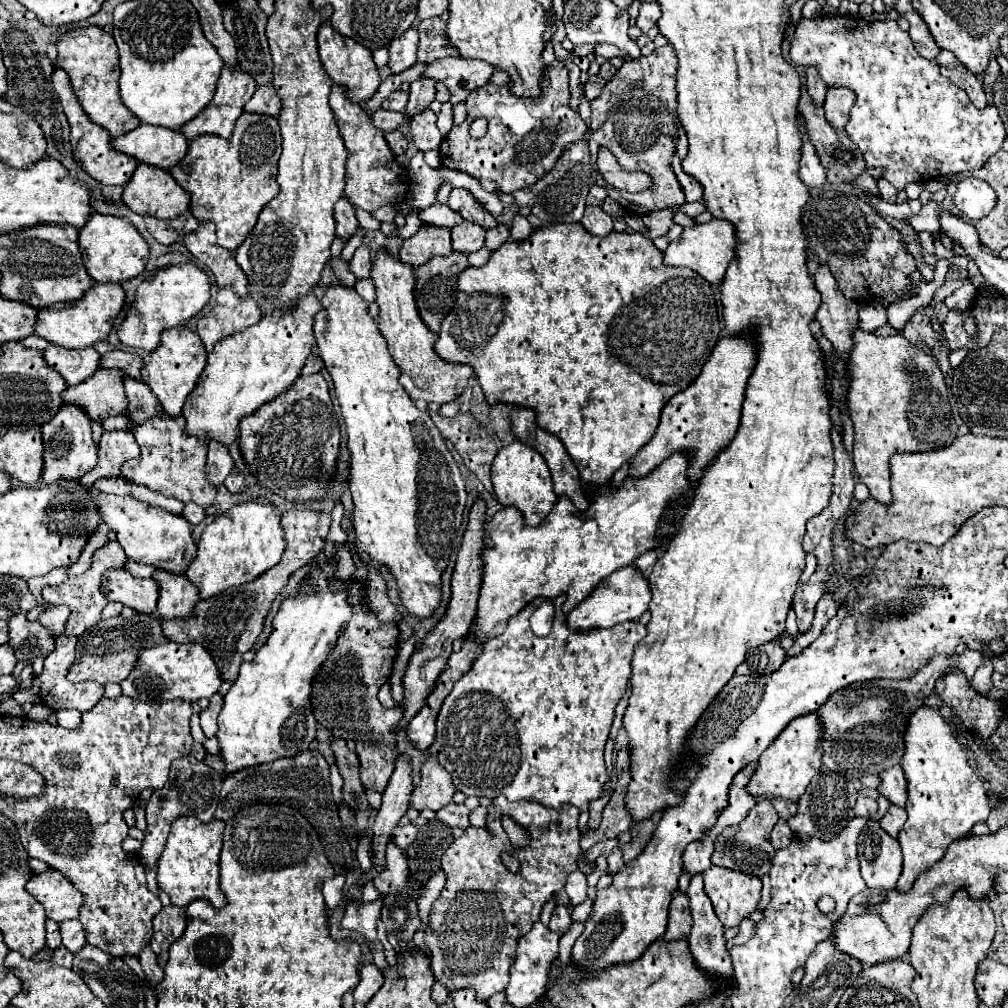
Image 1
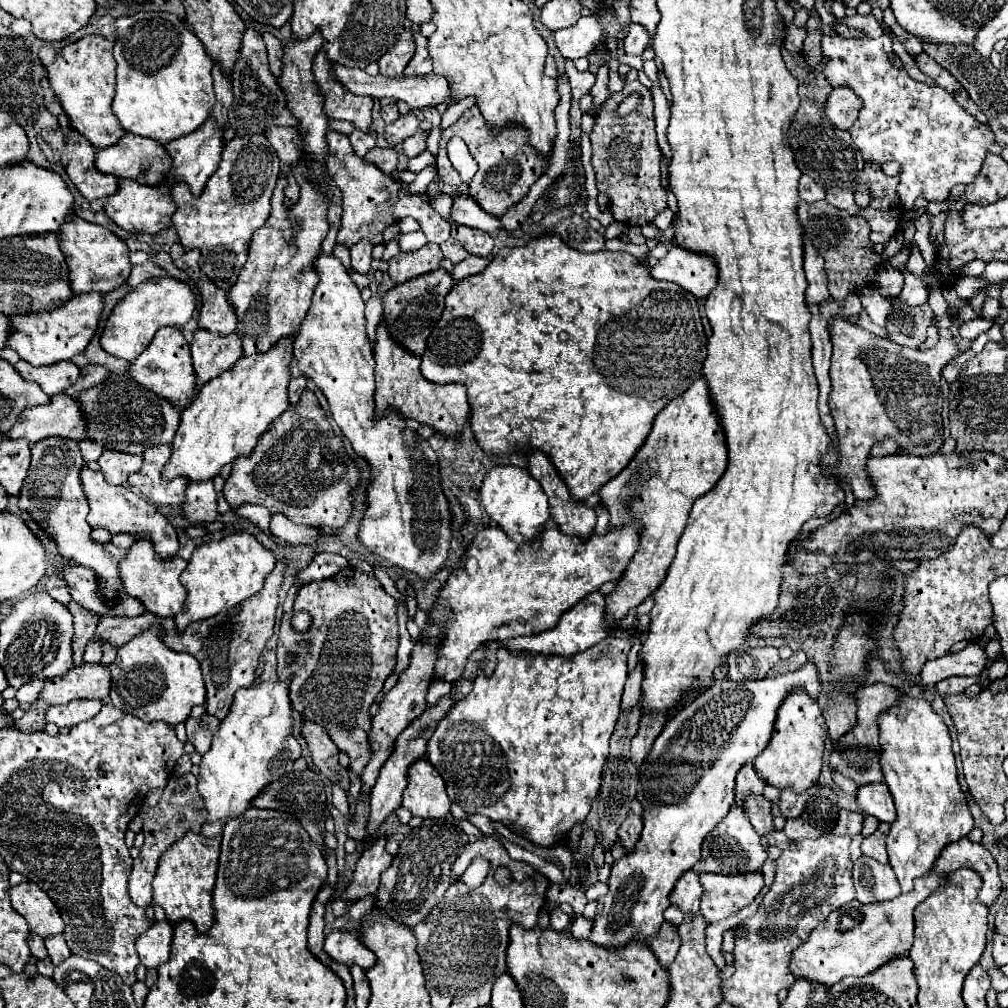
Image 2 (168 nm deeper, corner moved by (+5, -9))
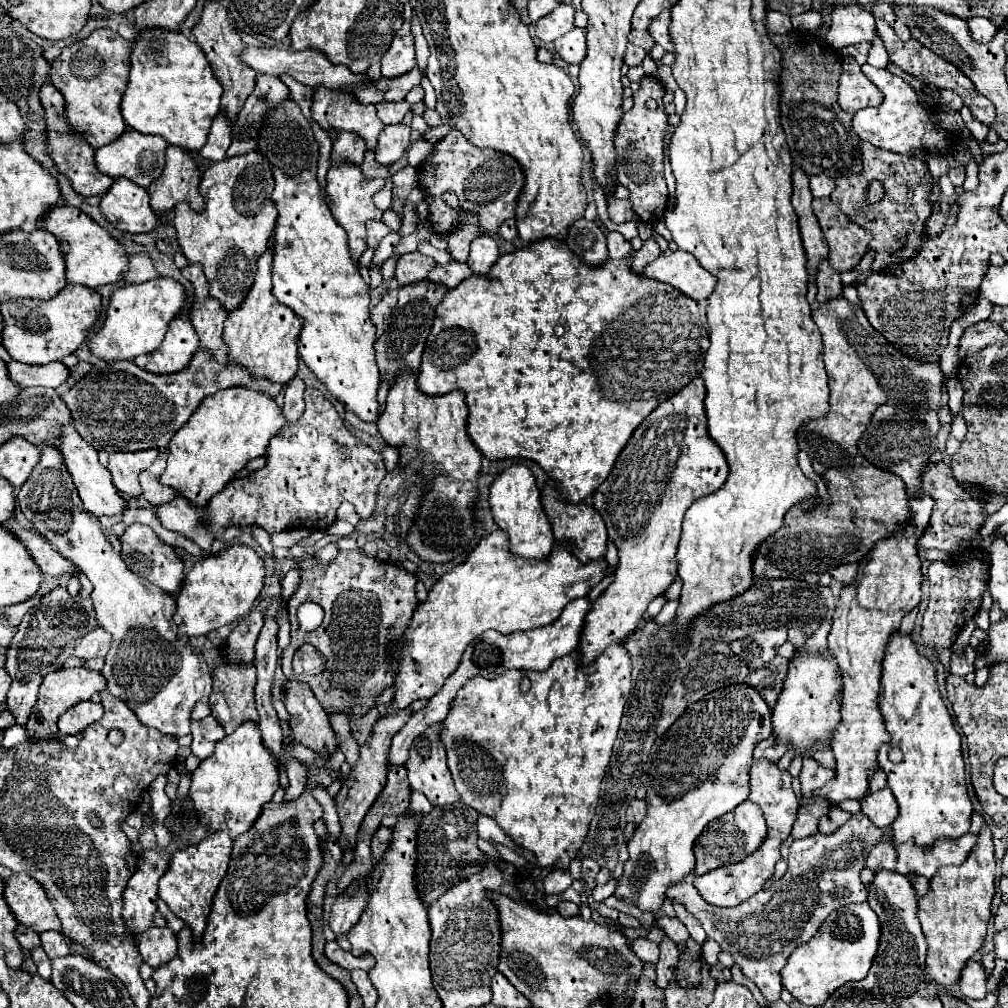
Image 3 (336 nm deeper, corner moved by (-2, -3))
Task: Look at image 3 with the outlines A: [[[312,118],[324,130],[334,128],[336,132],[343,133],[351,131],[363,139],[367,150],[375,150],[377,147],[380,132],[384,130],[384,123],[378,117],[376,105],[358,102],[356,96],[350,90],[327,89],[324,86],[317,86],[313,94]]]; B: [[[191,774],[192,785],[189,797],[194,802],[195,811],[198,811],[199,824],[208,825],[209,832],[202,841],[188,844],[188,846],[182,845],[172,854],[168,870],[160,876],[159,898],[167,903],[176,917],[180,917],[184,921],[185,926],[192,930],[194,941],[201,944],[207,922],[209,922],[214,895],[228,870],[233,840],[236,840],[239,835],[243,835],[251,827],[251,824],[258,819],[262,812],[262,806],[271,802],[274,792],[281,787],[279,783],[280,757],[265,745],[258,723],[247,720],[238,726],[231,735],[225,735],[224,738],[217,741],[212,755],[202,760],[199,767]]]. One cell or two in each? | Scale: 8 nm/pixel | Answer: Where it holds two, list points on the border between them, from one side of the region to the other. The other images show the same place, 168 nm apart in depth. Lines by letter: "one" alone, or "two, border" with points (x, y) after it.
A: one
B: two, border (209, 832), (218, 829), (225, 830), (232, 840)

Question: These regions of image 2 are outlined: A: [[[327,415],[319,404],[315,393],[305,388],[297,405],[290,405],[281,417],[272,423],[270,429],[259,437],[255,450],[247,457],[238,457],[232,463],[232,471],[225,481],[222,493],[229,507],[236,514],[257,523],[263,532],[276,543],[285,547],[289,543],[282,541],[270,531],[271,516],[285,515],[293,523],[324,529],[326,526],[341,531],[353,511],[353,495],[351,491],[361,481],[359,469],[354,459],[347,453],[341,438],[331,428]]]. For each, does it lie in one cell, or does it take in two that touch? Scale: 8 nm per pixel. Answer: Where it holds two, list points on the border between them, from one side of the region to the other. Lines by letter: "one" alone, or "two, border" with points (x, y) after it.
A: two, border (232, 509), (244, 502), (253, 502), (264, 506), (272, 515)

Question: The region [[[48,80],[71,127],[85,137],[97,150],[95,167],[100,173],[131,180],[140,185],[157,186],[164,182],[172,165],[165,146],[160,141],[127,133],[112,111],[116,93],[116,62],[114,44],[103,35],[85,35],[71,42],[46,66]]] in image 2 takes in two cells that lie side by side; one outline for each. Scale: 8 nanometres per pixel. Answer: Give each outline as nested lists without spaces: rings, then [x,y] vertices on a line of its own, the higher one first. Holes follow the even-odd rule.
[[[85,35],[71,42],[55,56],[55,61],[46,66],[48,80],[61,108],[69,118],[71,127],[85,137],[96,150],[115,145],[125,130],[112,111],[116,93],[116,62],[114,44],[103,35]]]
[[[127,132],[115,145],[97,150],[95,158],[95,167],[100,173],[117,177],[119,180],[131,180],[140,185],[149,186],[162,184],[171,165],[171,157],[160,141]]]

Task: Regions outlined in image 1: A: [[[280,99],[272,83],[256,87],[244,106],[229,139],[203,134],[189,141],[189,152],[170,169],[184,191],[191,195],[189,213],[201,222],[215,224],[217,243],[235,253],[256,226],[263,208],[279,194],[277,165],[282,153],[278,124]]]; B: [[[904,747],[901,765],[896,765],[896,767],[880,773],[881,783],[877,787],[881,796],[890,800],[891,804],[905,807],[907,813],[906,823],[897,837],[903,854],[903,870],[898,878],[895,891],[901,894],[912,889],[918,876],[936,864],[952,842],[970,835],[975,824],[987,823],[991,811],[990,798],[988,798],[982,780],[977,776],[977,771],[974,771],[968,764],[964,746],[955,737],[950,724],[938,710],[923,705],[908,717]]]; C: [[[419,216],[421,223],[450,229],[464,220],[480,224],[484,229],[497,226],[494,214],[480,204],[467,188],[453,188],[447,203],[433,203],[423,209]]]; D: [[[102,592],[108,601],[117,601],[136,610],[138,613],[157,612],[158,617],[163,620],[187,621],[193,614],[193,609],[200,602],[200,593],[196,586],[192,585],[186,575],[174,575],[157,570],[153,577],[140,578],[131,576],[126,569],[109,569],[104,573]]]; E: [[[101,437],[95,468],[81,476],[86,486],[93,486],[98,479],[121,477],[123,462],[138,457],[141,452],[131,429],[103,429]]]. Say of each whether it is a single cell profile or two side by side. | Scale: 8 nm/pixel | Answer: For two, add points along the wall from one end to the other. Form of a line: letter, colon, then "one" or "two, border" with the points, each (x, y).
A: two, border (244, 111), (271, 115), (276, 119)
B: two, border (901, 765), (900, 767), (907, 781), (905, 806)
C: two, border (447, 202), (447, 205), (464, 219)
D: two, border (153, 577), (158, 585), (157, 611)
E: one

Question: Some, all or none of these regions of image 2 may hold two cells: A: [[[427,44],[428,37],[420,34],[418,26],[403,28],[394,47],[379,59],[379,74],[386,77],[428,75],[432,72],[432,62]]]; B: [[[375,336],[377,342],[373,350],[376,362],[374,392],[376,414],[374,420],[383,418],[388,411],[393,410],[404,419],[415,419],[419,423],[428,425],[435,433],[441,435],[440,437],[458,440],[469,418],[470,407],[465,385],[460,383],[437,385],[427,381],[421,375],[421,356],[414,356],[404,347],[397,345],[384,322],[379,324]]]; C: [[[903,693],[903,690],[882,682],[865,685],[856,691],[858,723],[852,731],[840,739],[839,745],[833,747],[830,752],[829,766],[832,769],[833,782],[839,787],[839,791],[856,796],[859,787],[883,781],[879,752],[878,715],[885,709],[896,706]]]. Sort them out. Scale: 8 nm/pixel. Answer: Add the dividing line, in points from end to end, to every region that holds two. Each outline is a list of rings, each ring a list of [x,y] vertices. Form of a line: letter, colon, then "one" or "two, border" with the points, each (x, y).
A: two, border (413, 29), (415, 49), (402, 71), (403, 74)
B: one
C: two, border (832, 770), (837, 770), (859, 786)

